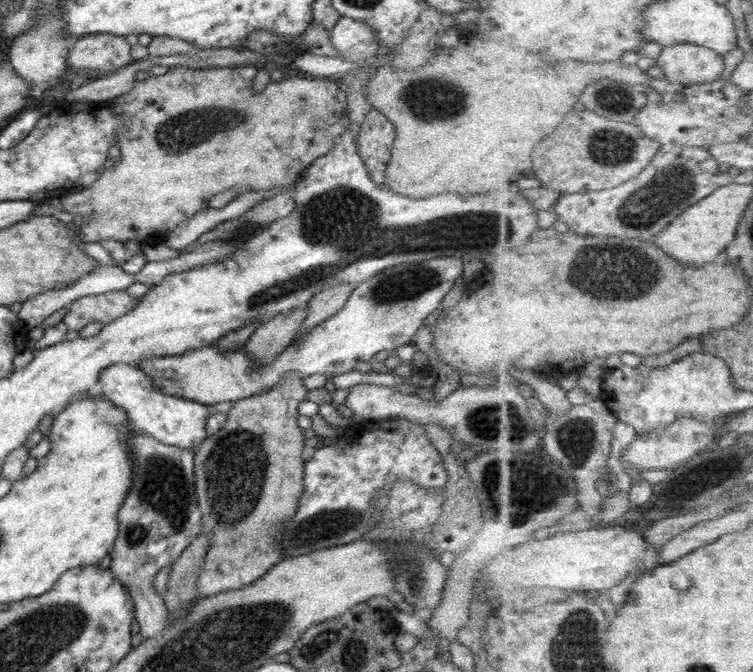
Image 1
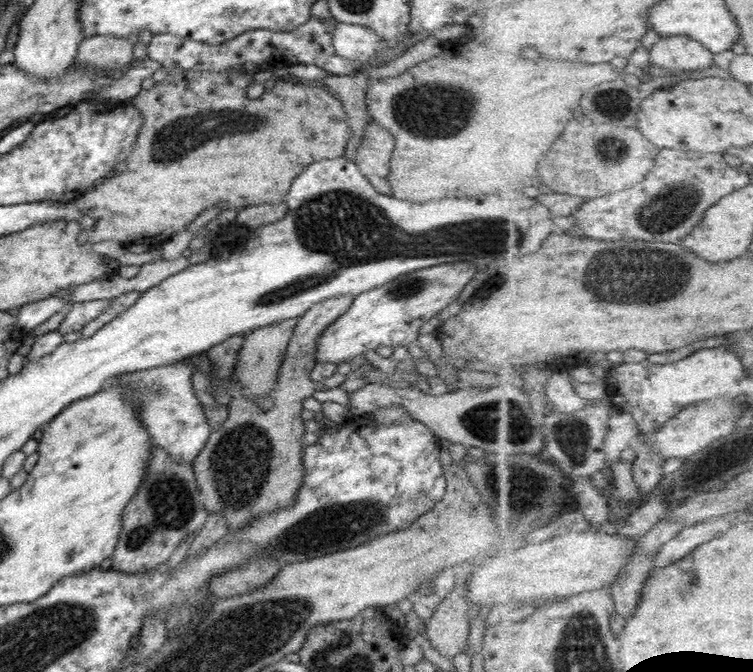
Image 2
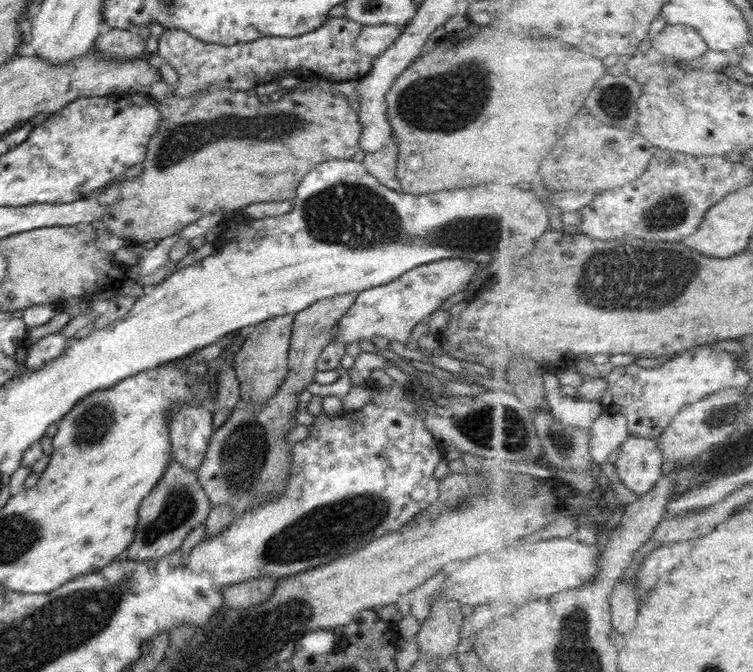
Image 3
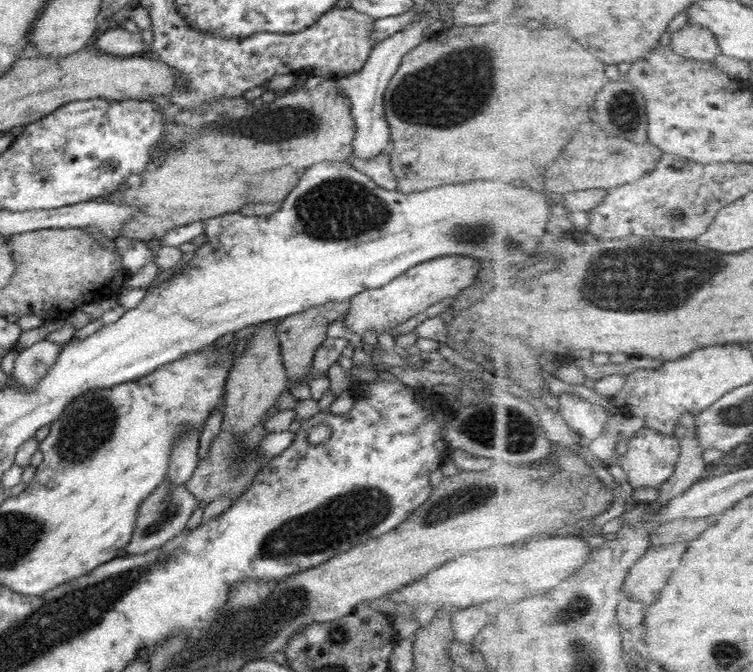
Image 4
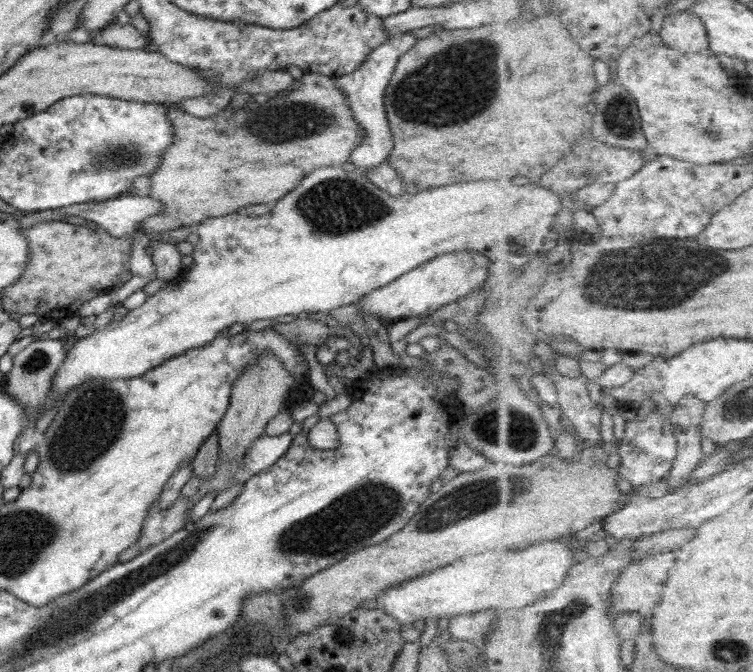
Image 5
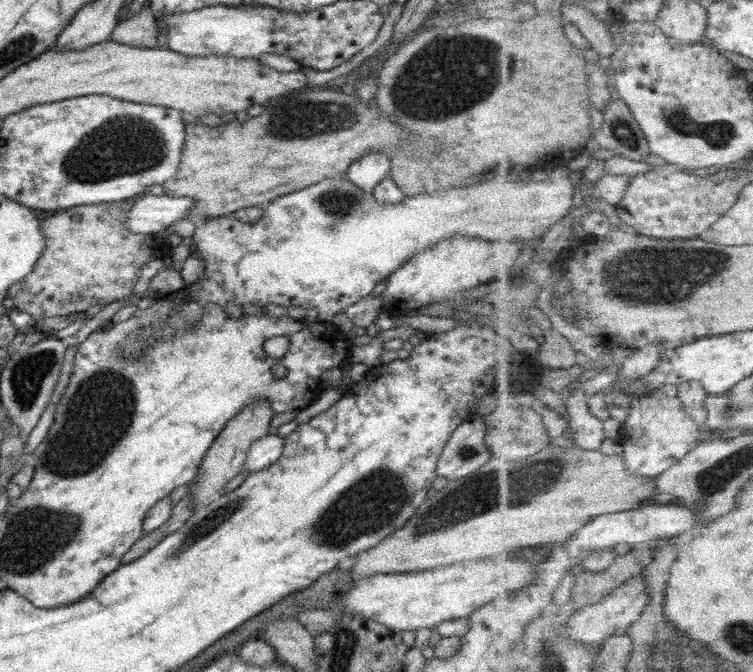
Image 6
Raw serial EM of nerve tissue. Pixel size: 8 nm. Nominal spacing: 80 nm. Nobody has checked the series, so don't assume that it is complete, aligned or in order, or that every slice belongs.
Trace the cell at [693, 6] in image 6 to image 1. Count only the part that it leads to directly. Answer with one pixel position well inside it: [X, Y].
[693, 65]

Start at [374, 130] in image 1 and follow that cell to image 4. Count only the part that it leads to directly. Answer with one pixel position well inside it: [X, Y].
[378, 170]

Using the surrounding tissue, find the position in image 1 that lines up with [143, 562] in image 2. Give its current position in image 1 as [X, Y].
[143, 559]

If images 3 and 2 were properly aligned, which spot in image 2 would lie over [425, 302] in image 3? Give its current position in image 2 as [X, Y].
[428, 304]

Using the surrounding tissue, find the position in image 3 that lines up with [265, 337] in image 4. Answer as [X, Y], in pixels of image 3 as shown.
[274, 331]

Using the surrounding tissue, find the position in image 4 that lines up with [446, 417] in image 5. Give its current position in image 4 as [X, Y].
[442, 418]

